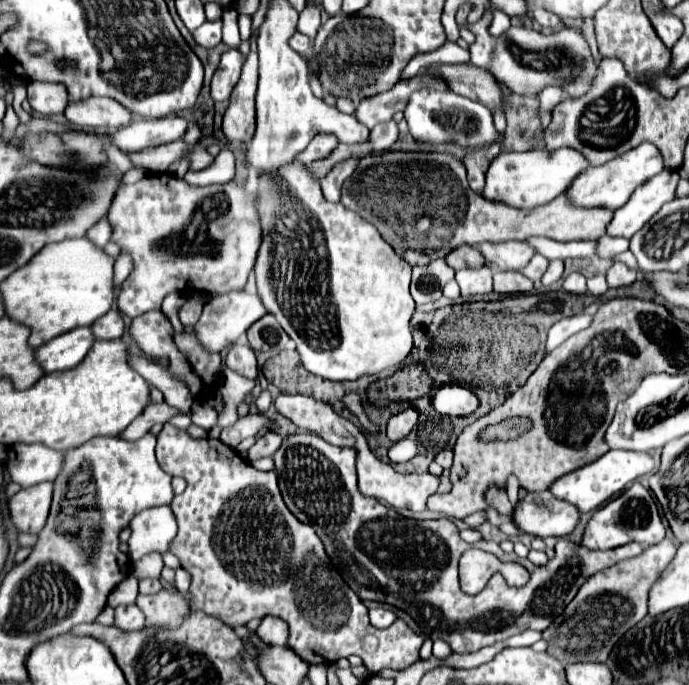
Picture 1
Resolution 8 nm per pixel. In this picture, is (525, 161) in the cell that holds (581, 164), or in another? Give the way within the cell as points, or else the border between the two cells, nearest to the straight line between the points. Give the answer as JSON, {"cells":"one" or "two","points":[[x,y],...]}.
{"cells":"one","points":[[553,169]]}

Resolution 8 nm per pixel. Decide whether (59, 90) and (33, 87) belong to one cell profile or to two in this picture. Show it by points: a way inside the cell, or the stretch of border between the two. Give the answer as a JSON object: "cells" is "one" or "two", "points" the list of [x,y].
{"cells":"one","points":[[46,90]]}

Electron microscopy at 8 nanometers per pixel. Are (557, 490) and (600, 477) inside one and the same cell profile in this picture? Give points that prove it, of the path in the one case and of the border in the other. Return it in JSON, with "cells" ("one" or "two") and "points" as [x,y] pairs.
{"cells":"one","points":[[579,487]]}

